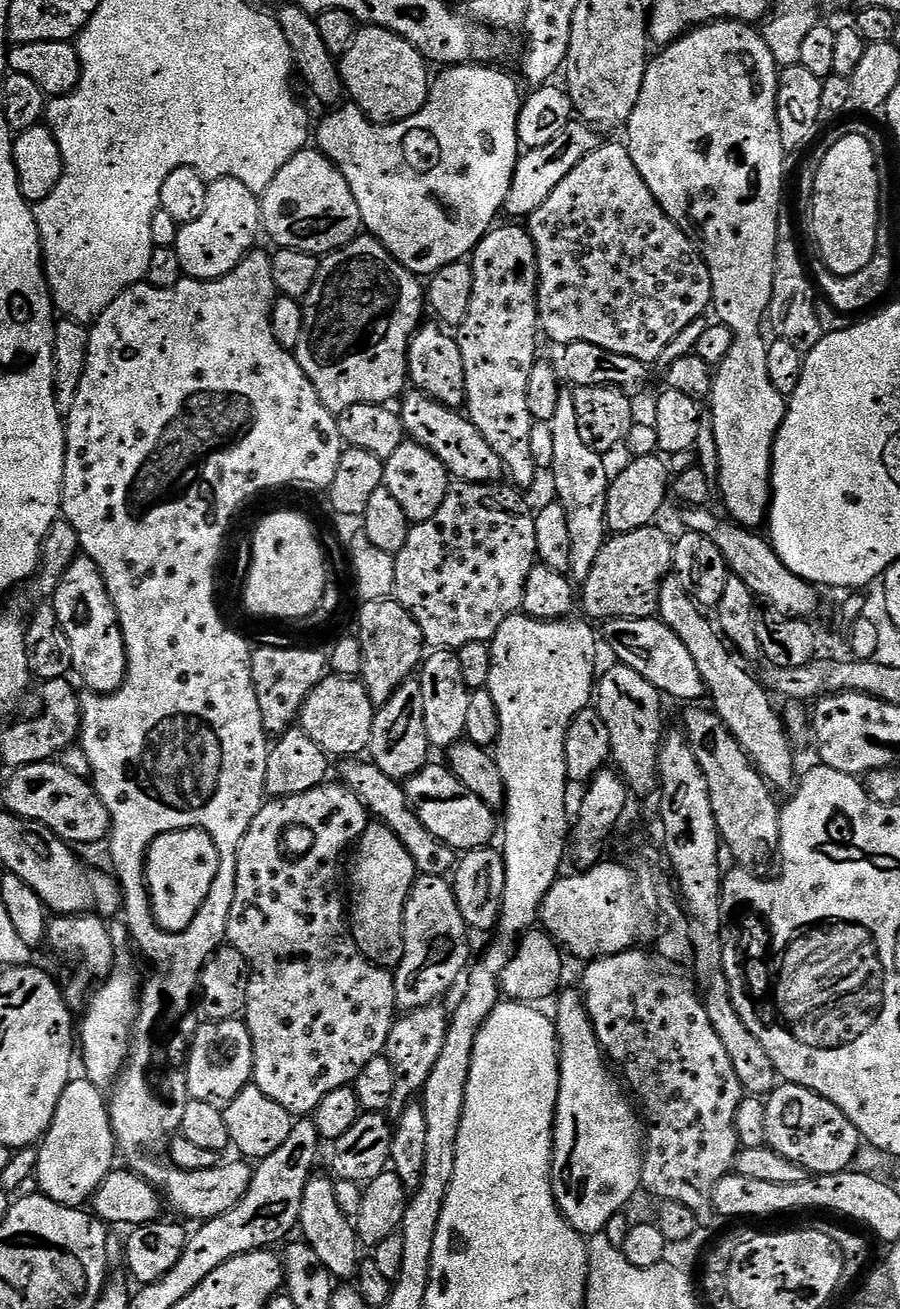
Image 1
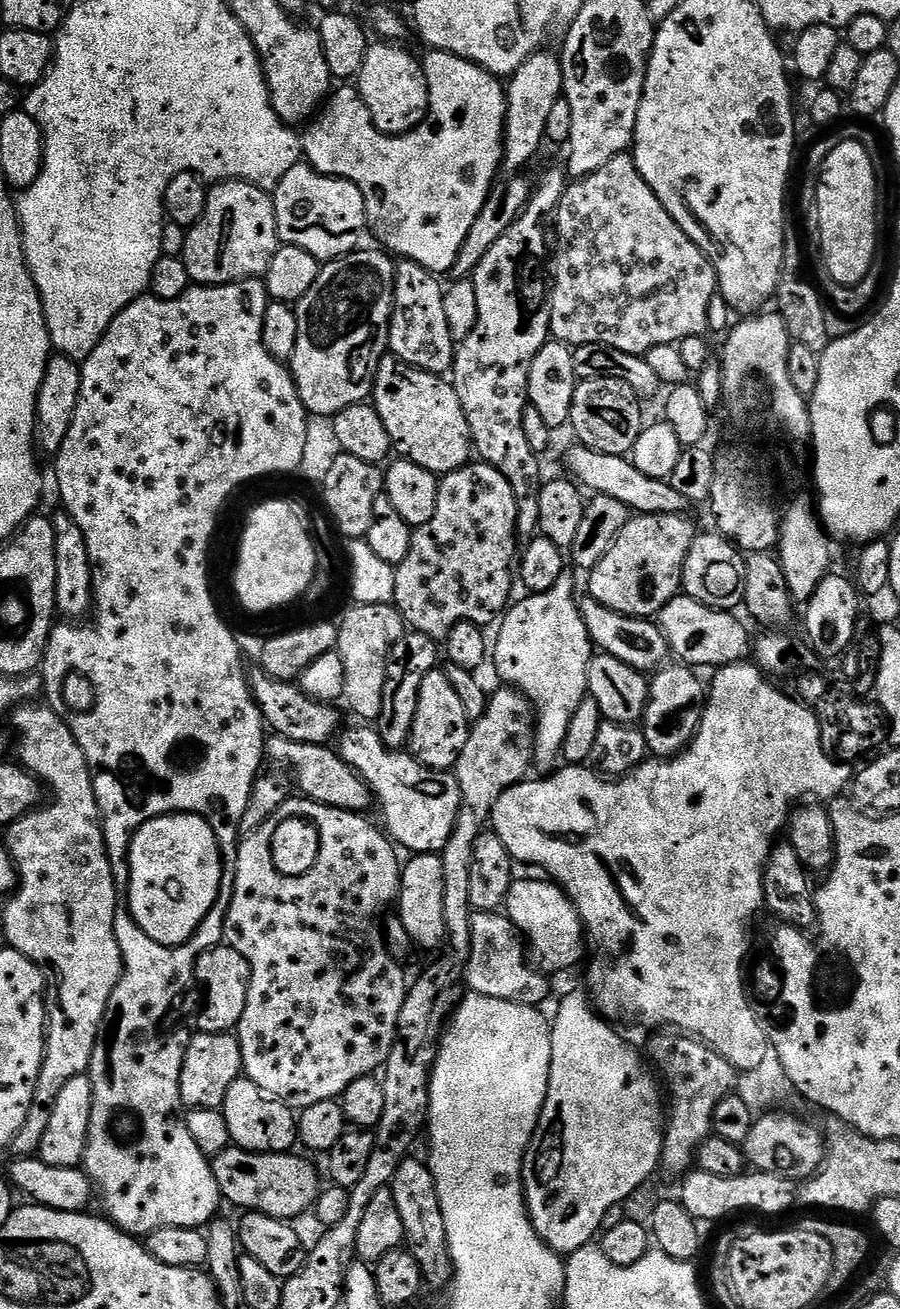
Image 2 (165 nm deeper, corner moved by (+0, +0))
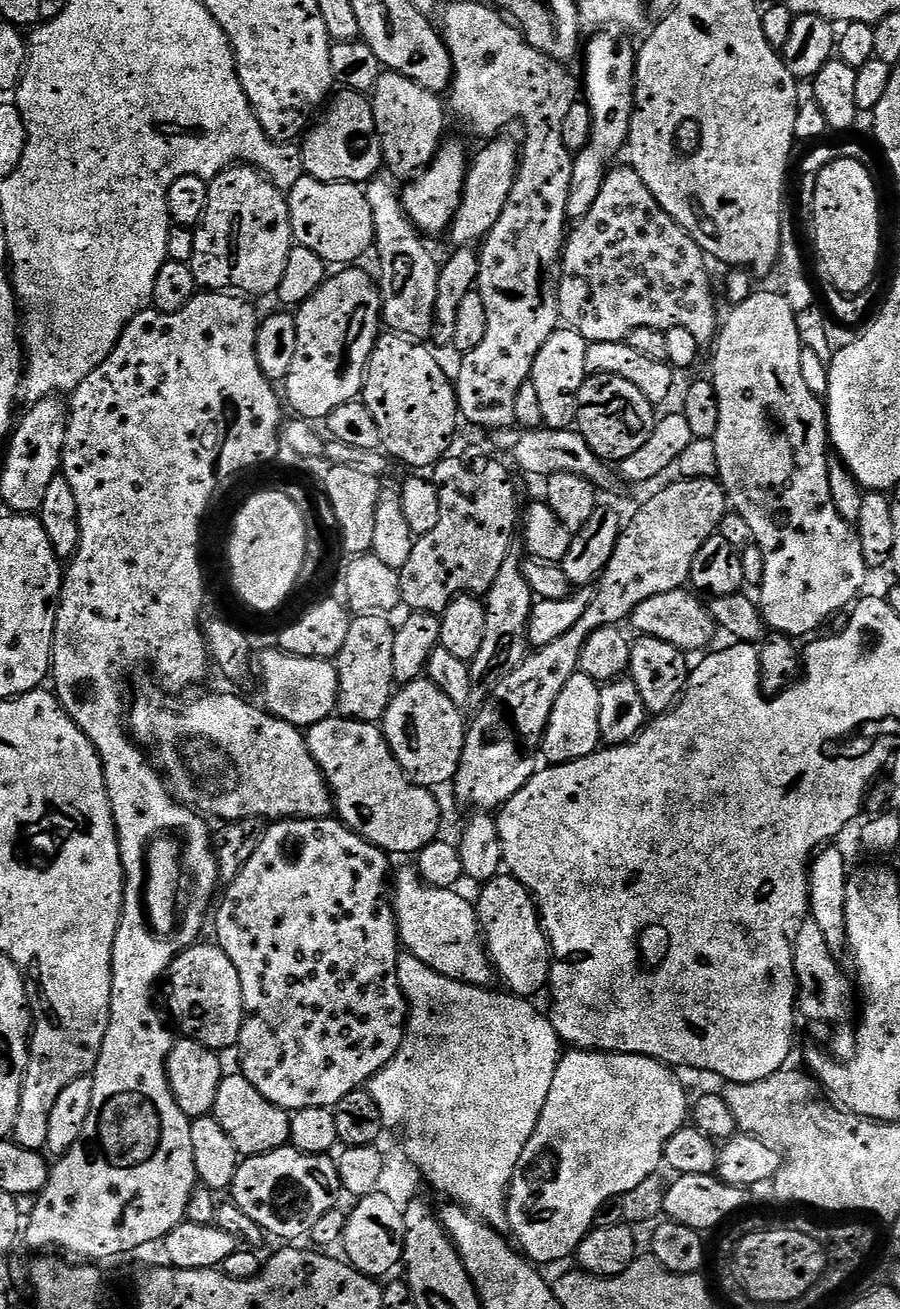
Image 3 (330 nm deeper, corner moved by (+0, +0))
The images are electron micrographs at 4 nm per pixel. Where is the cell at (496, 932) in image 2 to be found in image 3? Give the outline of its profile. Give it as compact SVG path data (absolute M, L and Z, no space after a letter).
M415 867L404 868L400 873L395 873L394 876L394 911L396 914L396 926L398 929L398 935L400 938L401 945L406 949L407 955L418 958L423 964L430 965L435 972L442 974L446 978L451 980L460 980L464 984L472 984L475 988L488 988L491 985L492 976L494 978L494 964L490 959L489 950L486 947L485 941L482 939L482 923L480 920L480 913L478 911L477 905L472 904L464 896L459 896L459 891L453 890L451 888L435 888L432 884L426 883L426 881L421 878L419 871Z

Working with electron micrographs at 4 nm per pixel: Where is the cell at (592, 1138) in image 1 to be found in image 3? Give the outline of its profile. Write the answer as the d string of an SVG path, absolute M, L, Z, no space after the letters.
M568 1050L561 1055L558 1066L554 1070L554 1082L550 1082L550 1094L546 1098L546 1106L538 1118L538 1126L534 1130L530 1142L526 1142L526 1150L524 1151L525 1157L530 1161L546 1155L549 1148L560 1159L560 1165L556 1168L556 1180L523 1180L523 1175L517 1174L512 1178L510 1195L506 1200L506 1205L508 1204L508 1220L512 1223L513 1234L516 1235L517 1241L515 1240L515 1243L519 1245L523 1255L533 1265L552 1264L555 1260L564 1260L567 1256L571 1257L576 1249L580 1247L580 1243L588 1237L588 1233L592 1231L600 1213L608 1204L608 1200L614 1199L615 1196L626 1195L630 1190L634 1190L634 1186L638 1186L638 1182L646 1182L646 1178L657 1175L661 1171L660 1168L664 1164L666 1142L670 1142L670 1138L674 1138L677 1130L685 1127L687 1120L684 1119L687 1116L689 1119L690 1116L690 1096L688 1100L688 1092L684 1089L683 1082L675 1074L677 1075L669 1065L663 1064L660 1060L655 1060L649 1056L630 1054L629 1052Z

